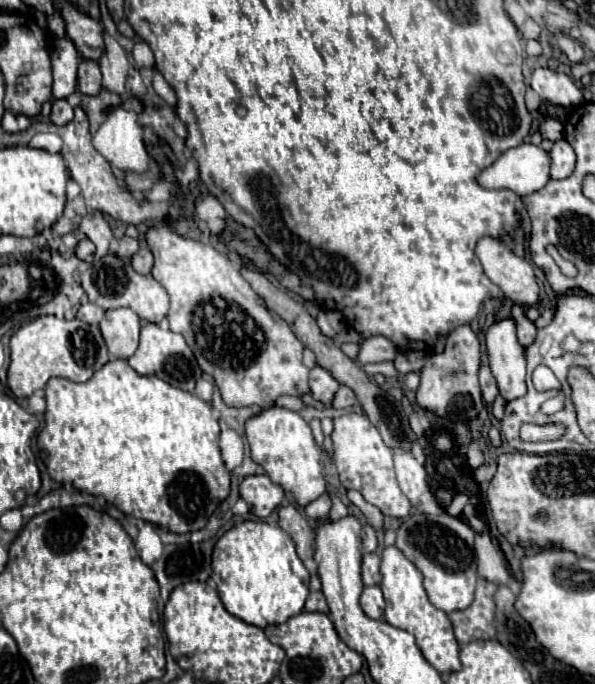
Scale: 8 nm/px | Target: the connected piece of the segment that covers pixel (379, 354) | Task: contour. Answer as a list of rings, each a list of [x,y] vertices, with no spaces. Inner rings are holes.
[[[377,335],[377,337],[369,337],[369,339],[359,343],[359,353],[357,353],[355,361],[359,365],[379,363],[379,361],[393,361],[397,353],[399,353],[397,347],[393,347],[393,343],[389,343],[389,339]]]

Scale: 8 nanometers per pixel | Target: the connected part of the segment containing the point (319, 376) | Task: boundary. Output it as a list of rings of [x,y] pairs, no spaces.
[[[315,367],[309,373],[309,389],[315,401],[321,401],[323,405],[329,405],[333,401],[333,395],[337,391],[339,383],[323,369],[323,367]]]

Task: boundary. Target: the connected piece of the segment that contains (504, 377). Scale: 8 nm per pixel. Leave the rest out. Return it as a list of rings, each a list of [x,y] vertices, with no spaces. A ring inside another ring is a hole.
[[[513,319],[499,321],[487,331],[489,365],[505,401],[527,393],[525,385],[525,347],[519,345]]]

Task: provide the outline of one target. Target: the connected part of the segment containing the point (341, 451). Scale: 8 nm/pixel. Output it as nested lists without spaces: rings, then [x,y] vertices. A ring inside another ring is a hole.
[[[345,413],[337,419],[333,419],[333,453],[335,453],[335,465],[339,473],[339,481],[345,489],[359,491],[367,503],[379,507],[383,515],[391,517],[407,517],[411,511],[409,499],[405,499],[403,491],[397,485],[395,469],[393,469],[393,455],[391,449],[383,443],[377,427],[369,423],[365,415],[357,413]]]

